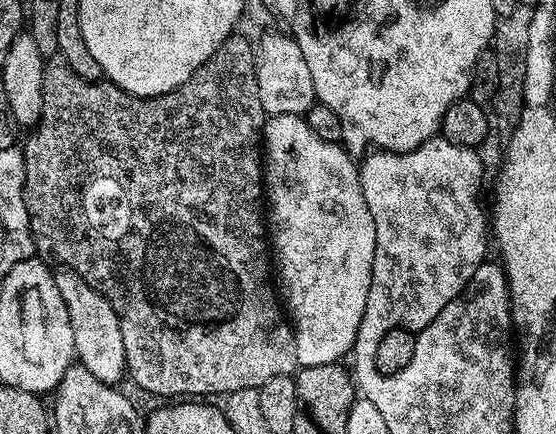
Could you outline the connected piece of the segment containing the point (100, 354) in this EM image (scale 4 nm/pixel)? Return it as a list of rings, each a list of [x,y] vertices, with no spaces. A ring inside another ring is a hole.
[[[61,267],[54,272],[55,287],[59,287],[59,295],[63,295],[63,303],[67,307],[67,315],[71,319],[71,335],[73,336],[73,352],[76,360],[99,383],[120,386],[126,380],[125,352],[123,351],[123,331],[119,327],[119,315],[115,307],[83,275]]]

